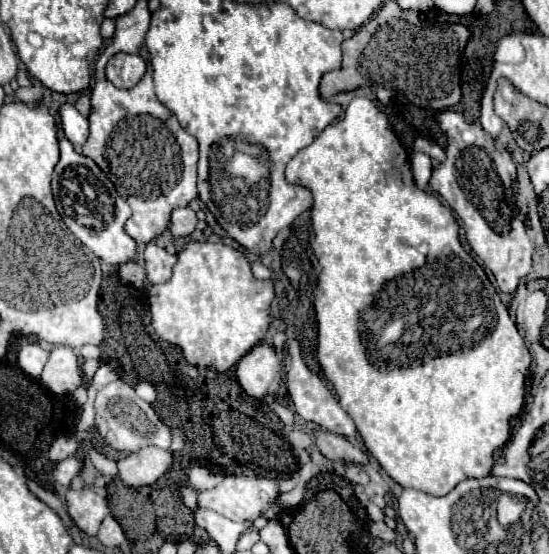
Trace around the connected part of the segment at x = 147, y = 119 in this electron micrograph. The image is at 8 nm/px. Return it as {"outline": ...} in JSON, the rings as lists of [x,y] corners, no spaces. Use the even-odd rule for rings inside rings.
{"outline":[[[102,52],[96,62],[96,84],[88,118],[90,138],[82,146],[82,154],[100,166],[100,170],[114,182],[118,194],[130,204],[132,216],[124,226],[126,234],[138,244],[148,244],[168,228],[174,208],[188,206],[198,198],[198,142],[180,126],[176,116],[158,102],[150,64],[136,86],[122,90],[106,78],[106,62],[108,52]]]}

